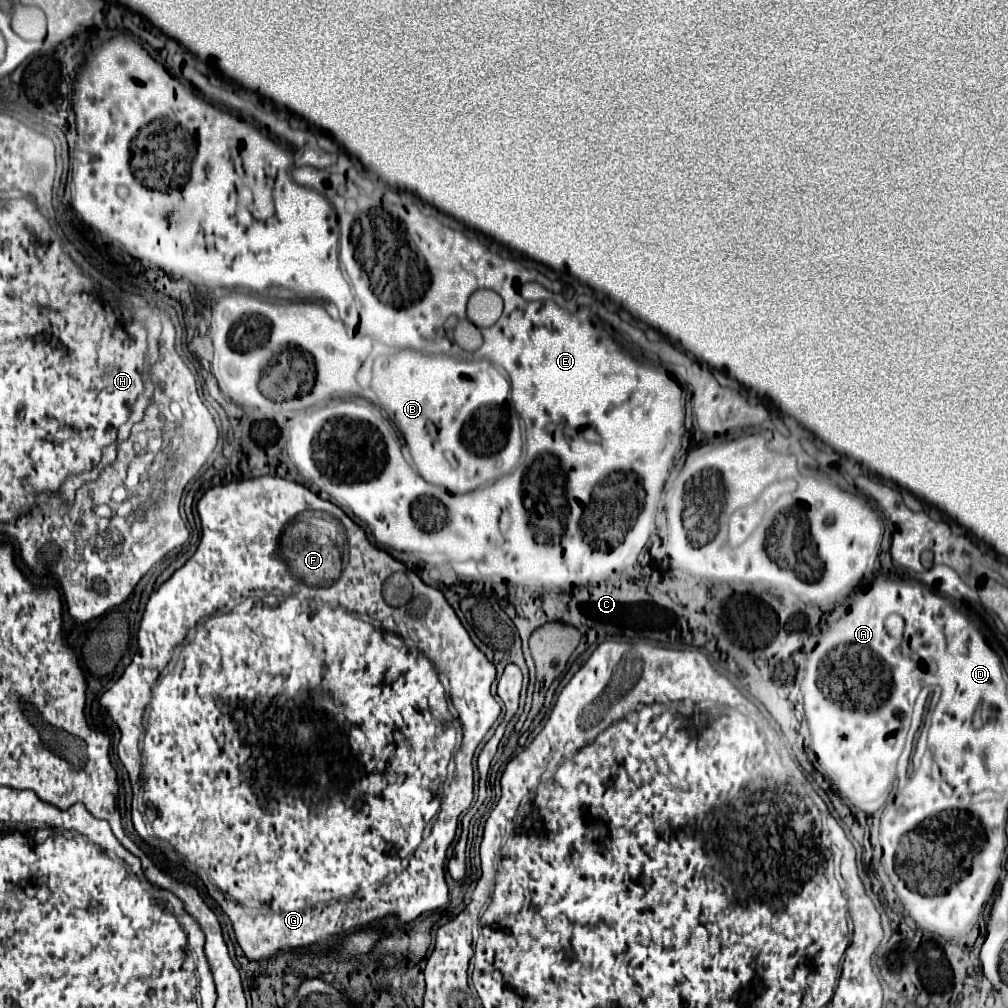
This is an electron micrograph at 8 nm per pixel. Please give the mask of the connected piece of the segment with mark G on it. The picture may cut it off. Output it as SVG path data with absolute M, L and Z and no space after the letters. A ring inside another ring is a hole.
M260 476L260 478L250 478L250 479L237 479L237 480L234 480L234 481L232 481L232 482L228 482L228 483L222 483L222 484L219 484L219 485L216 485L216 486L212 486L212 487L210 487L210 490L208 490L208 492L206 492L206 494L204 494L204 496L202 496L202 498L200 498L200 500L198 500L198 514L200 514L200 520L202 520L202 538L200 538L200 544L198 544L198 550L196 550L196 554L194 554L194 556L192 556L192 558L190 558L190 560L188 560L188 562L186 562L186 566L182 566L182 568L180 568L180 570L176 570L176 572L174 572L174 574L172 574L172 578L170 578L170 580L166 580L166 582L164 582L164 584L162 584L162 586L160 586L160 588L158 588L158 590L156 590L156 592L152 592L152 596L150 596L150 598L148 598L148 604L146 604L146 610L144 610L144 616L142 616L142 622L140 622L140 630L138 630L138 652L136 652L136 656L134 656L134 658L132 658L132 662L130 662L130 666L128 666L128 668L126 668L126 670L124 670L124 674L122 674L122 678L120 678L120 680L118 680L118 682L116 682L116 684L114 684L114 686L112 686L112 688L110 688L110 690L108 690L108 692L104 692L104 694L102 694L102 698L100 698L100 712L106 712L106 714L108 714L108 716L110 716L110 718L112 718L112 720L114 720L114 724L116 724L116 726L118 726L118 730L120 730L120 742L118 742L118 758L120 758L120 762L122 762L122 764L124 764L124 768L126 768L126 770L128 770L128 776L130 776L130 784L132 784L132 792L133 792L133 799L132 799L132 804L131 804L131 817L132 817L132 822L133 822L133 825L134 825L134 828L135 828L135 830L136 830L136 832L137 832L137 833L138 833L138 834L139 834L139 835L140 835L140 837L141 837L141 838L142 838L142 839L144 839L144 840L145 840L145 841L146 841L146 842L147 842L147 843L149 843L149 844L150 844L150 845L151 845L151 846L152 846L152 847L153 847L153 848L155 848L155 847L157 847L157 839L158 839L158 840L166 840L166 842L168 842L168 844L170 844L170 846L172 846L172 848L174 848L174 850L175 850L175 852L176 852L176 853L177 853L177 854L182 854L182 866L183 866L183 867L184 867L184 869L185 869L185 870L188 870L188 868L189 868L189 870L191 870L191 872L192 872L192 873L194 873L194 874L196 874L196 875L197 875L197 876L198 876L198 877L199 877L199 878L202 878L202 882L203 882L203 884L204 884L204 886L205 886L205 888L206 888L206 890L207 890L207 892L208 892L208 894L209 894L209 896L210 896L210 897L212 897L212 898L213 898L213 899L214 899L214 900L215 900L215 901L216 901L216 902L217 902L217 904L220 904L220 906L222 906L222 910L224 910L224 912L226 912L226 914L228 914L228 916L230 916L230 920L232 920L232 926L234 926L234 932L236 932L236 940L238 940L238 944L240 944L240 948L242 948L242 950L244 950L244 954L246 954L246 958L248 958L248 960L272 960L272 958L276 958L276 954L278 954L278 952L280 952L280 950L288 950L288 948L302 948L302 946L312 946L312 944L316 944L316 942L320 942L320 940L326 940L326 938L332 938L332 936L344 936L344 934L348 934L348 932L354 932L354 930L360 930L360 928L366 928L366 926L370 926L370 924L372 924L372 922L376 922L376 920L382 920L382 918L386 918L386 916L396 916L396 918L398 918L398 920L400 920L400 922L402 922L402 924L408 924L408 922L412 922L412 920L414 920L414 918L418 918L418 916L420 916L420 914L424 914L424 912L430 912L430 910L436 910L436 908L442 908L442 906L444 906L444 904L446 904L446 902L448 902L448 886L446 886L446 880L444 880L444 868L446 868L446 850L448 850L448 846L450 846L450 844L452 844L452 840L454 840L454 834L456 834L456 824L458 824L458 816L460 816L460 814L462 814L462 812L464 812L464 810L466 810L466 808L468 808L468 806L470 806L470 802L472 802L472 801L473 801L473 796L474 796L474 794L473 794L473 790L474 790L474 779L473 779L473 766L472 766L472 760L473 760L473 758L474 758L474 752L476 752L476 748L478 748L478 744L480 744L480 742L482 742L482 738L484 738L484 736L486 736L486 732L488 732L488 730L490 730L490 726L492 726L492 724L494 724L494 722L496 722L496 718L498 718L498 716L500 716L500 704L498 704L498 702L496 702L496 700L494 700L494 698L492 698L492 694L490 694L490 686L492 686L492 682L494 682L494 678L496 678L496 668L494 668L494 664L492 664L492 662L488 662L488 658L486 658L486 656L484 656L484 654L482 654L482 652L480 652L480 650L478 650L478 648L476 648L476 646L474 646L474 642L472 642L472 640L470 640L470 636L468 636L468 632L466 632L466 628L464 628L464 626L462 626L462 622L460 622L460 620L458 620L458 616L456 616L456 612L454 612L454 610L452 610L452 608L450 608L450 604L448 604L448 602L446 602L446 600L444 600L444 596L442 596L442 592L440 592L440 590L436 590L436 588L432 588L432 586L426 586L426 584L424 584L424 582L422 582L422 580L420 580L420 578L418 578L418 576L416 576L416 574L412 574L412 584L414 584L414 596L412 596L412 600L410 600L410 602L408 602L408 604L406 604L406 606L400 606L400 608L392 608L392 606L388 606L388 604L386 604L386 602L384 602L384 598L382 598L382 584L384 584L384 580L386 580L386 578L388 578L388 577L389 577L389 576L390 576L390 575L391 575L391 574L392 574L392 572L406 572L406 566L404 566L404 564L402 564L402 562L398 562L398 560L394 560L394 558L392 558L392 556L388 556L388 554L386 554L386 552L382 552L382 550L378 550L378 548L374 548L374 546L372 546L372 544L370 544L370 542L368 542L368 538L366 538L366 534L364 534L364 530L362 530L362 528L360 528L360 526L358 526L358 524L354 524L354 522L352 522L352 520L350 520L350 518L348 518L348 516L346 516L346 514L344 514L344 512L342 512L342 510L340 510L340 508L336 508L336 506L334 506L334 504L330 504L330 502L326 502L326 500L322 500L322 498L318 498L318 496L316 496L316 494L312 494L312 492L310 492L310 490L308 490L308 488L304 488L304 486L300 486L300 484L296 484L296 482L288 482L288 480L282 480L282 478L276 478L276 476ZM308 508L314 508L314 510L322 510L322 512L330 512L330 514L334 514L334 516L336 516L336 518L338 518L338 520L342 520L342 524L344 524L344 528L346 528L346 538L348 538L348 546L350 546L350 564L348 564L348 566L346 566L346 568L344 568L344 572L342 572L342 576L340 576L340 578L338 578L338 582L336 582L336 584L334 584L334 586L330 586L330 587L326 587L326 588L314 588L314 586L308 586L308 585L306 585L306 588L304 588L304 584L302 584L302 582L296 582L296 580L294 580L294 578L290 578L290 576L288 576L288 570L286 570L286 564L284 564L284 562L282 562L282 560L280 560L280 558L278 558L278 554L276 554L276 550L278 550L278 540L280 540L280 534L282 534L282 530L284 530L284 526L286 526L286 524L288 524L288 522L290 522L290 520L292 520L292 518L294 518L294 516L296 516L296 514L298 514L298 512L304 512L304 510L308 510ZM220 608L226 608L226 610L224 610L224 614L216 614L216 612L218 612L218 610L220 610ZM348 610L354 610L354 612L356 612L356 614L358 614L358 616L368 616L368 618L370 618L370 620L374 620L374 622L376 622L376 624L378 624L378 622L380 622L380 626L382 626L382 628L384 628L384 630L380 630L380 628L374 628L374 626L372 626L372 624L370 624L370 622L364 622L364 620L360 620L360 618L358 618L358 616L356 616L356 614L354 614L354 612L348 612ZM190 628L196 628L196 638L192 638L192 640L188 640L188 642L186 642L186 646L182 646L182 650L180 650L180 654L179 654L179 653L178 653L178 652L177 652L177 653L176 653L176 654L173 654L173 657L172 657L172 659L171 659L171 661L170 661L170 656L172 656L172 652L174 652L174 648L176 648L176 646L178 646L178 644L182 644L182 642L184 642L184 638L186 638L186 632L188 632L188 630L190 630ZM178 632L184 632L184 638L174 638L174 634L178 634ZM400 636L402 636L402 638L410 638L410 640L414 640L414 644L416 644L416 646L418 646L418 648L414 648L414 646L408 646L408 644L406 644L406 642L404 642L404 640L402 640L402 638L400 638ZM452 757L453 757L453 758L454 758L454 762L455 762L455 771L454 771L454 775L453 775L453 777L452 777L452 778L451 778L451 779L450 779L450 780L448 780L448 782L447 782L447 779L446 779L446 766L448 766L448 762L450 762L450 761L451 761L451 760L452 760ZM434 816L436 816L436 822L434 822L434 826L432 826L432 832L430 832L430 836L428 836L428 838L424 838L424 840L422 840L422 834L424 834L424 828L426 828L426 824L428 824L428 822L430 822L430 820L432 820L432 818L434 818Z

